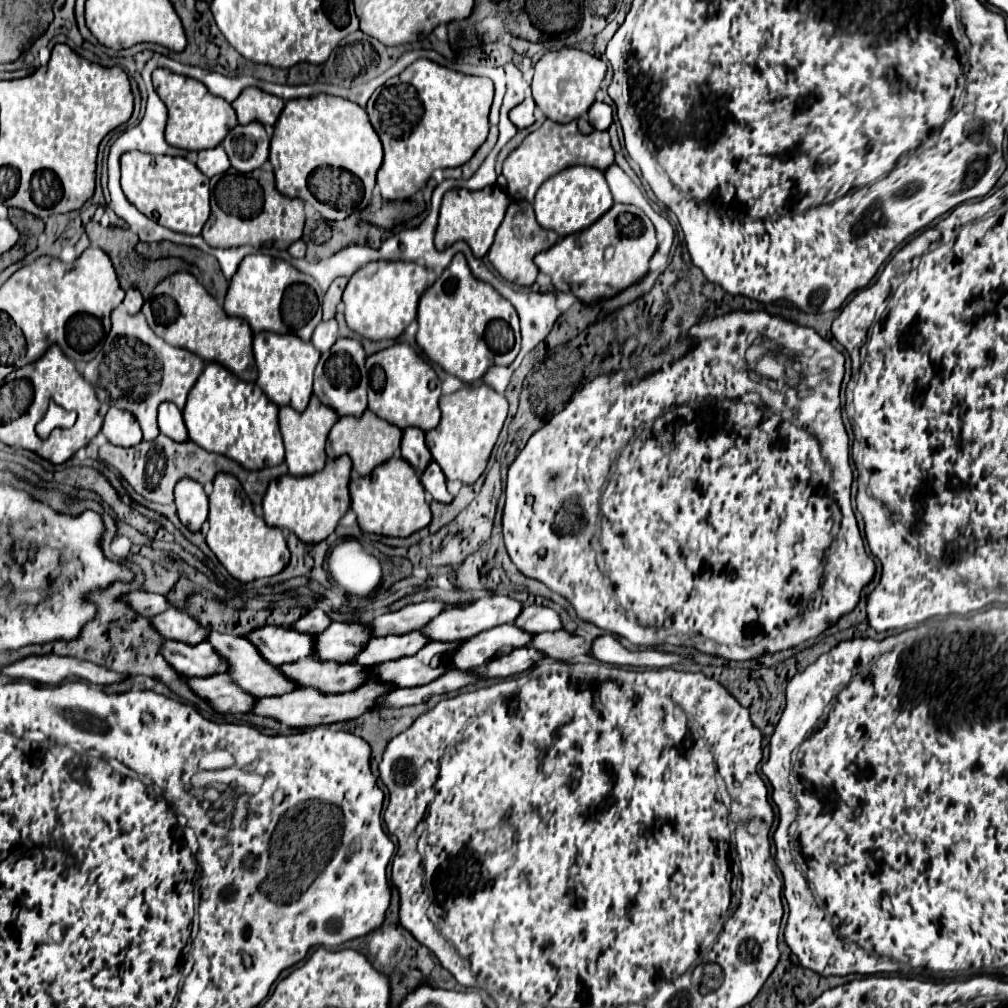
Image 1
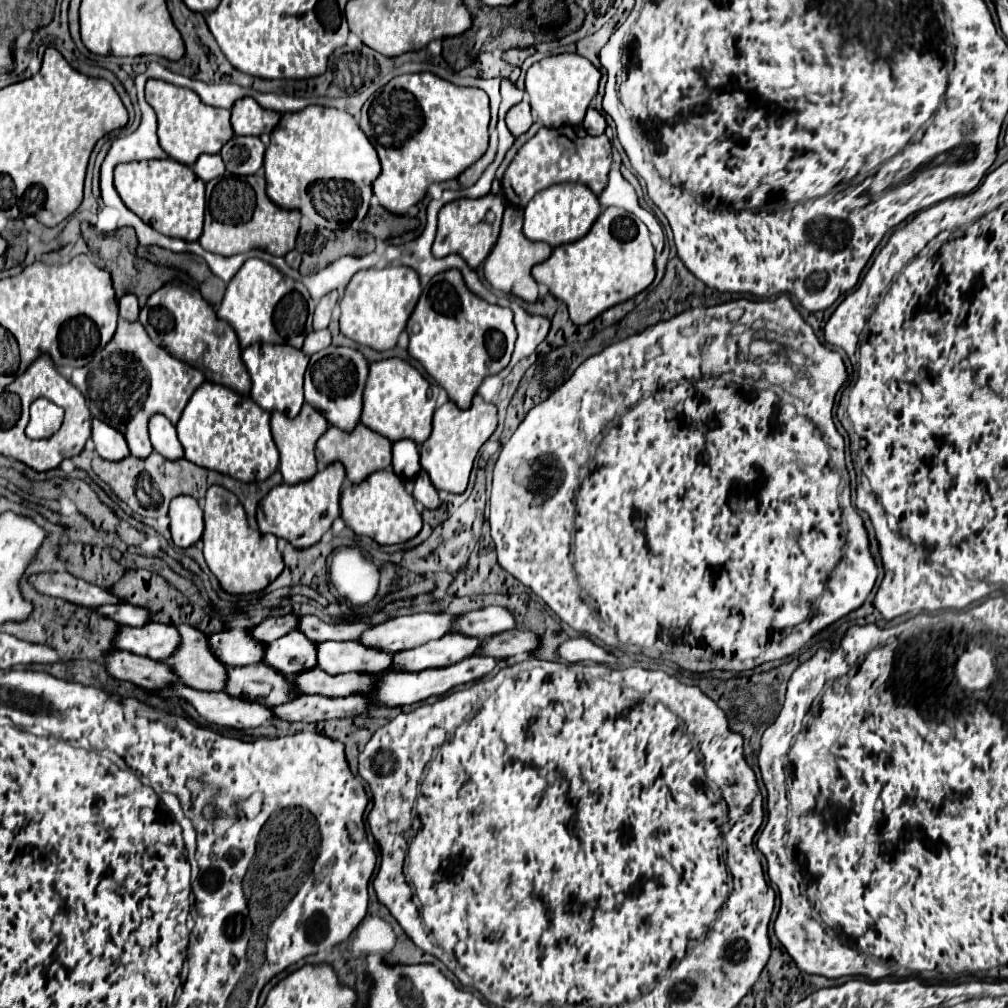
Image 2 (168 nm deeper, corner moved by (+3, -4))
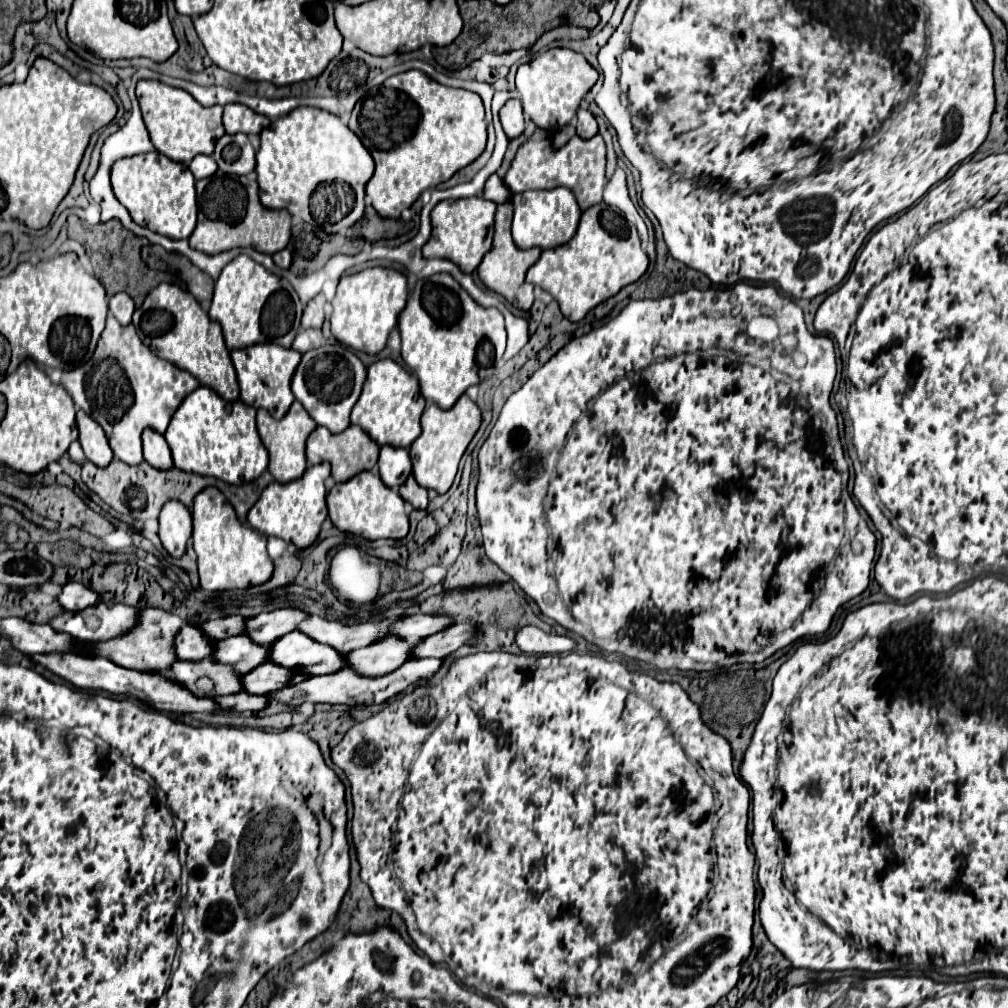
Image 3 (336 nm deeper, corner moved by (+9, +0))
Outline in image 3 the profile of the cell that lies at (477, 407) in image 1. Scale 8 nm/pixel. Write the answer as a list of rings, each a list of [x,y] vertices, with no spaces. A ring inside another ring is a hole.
[[[463,394],[455,402],[455,406],[449,408],[449,410],[443,410],[443,408],[431,404],[421,416],[423,432],[409,448],[409,454],[411,454],[411,460],[413,460],[415,480],[423,488],[433,488],[439,494],[445,494],[451,488],[451,484],[457,476],[459,460],[461,460],[463,452],[467,450],[471,438],[479,430],[479,426],[481,426],[481,410],[467,394]]]

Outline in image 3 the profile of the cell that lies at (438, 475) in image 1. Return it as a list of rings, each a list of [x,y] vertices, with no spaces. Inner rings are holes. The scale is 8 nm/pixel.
[[[409,476],[409,478],[401,484],[399,494],[401,494],[403,500],[411,502],[415,508],[419,508],[419,510],[425,510],[425,508],[427,508],[427,502],[429,502],[429,500],[427,500],[427,490],[421,488],[413,476]]]

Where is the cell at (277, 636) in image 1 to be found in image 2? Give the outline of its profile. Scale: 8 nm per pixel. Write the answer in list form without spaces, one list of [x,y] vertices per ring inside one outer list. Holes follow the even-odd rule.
[[[223,630],[223,632],[211,634],[207,636],[207,644],[213,656],[225,666],[245,666],[245,664],[255,664],[263,660],[263,644],[253,640],[245,630]]]

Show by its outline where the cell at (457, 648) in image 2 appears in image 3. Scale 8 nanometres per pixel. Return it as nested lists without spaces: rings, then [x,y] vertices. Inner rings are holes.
[[[395,636],[381,640],[379,644],[371,644],[369,648],[359,648],[347,654],[347,662],[363,676],[383,676],[387,672],[397,670],[405,660],[411,660],[409,648],[417,642],[401,642]]]

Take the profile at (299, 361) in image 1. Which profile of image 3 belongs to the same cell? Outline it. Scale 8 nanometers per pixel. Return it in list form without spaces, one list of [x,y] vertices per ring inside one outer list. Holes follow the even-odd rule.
[[[255,344],[243,350],[233,350],[231,360],[237,370],[241,400],[253,408],[265,408],[273,418],[285,416],[295,400],[291,392],[291,376],[301,360],[301,354],[293,348],[285,350],[277,344]]]

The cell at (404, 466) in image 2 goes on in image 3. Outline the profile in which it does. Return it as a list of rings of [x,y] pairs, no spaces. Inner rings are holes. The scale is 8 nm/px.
[[[389,444],[381,446],[379,474],[389,488],[397,490],[397,486],[401,486],[411,474],[411,468],[411,456],[407,448],[393,448]]]

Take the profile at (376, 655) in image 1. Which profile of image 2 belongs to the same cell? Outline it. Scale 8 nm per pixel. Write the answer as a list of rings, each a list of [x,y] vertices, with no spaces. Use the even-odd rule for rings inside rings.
[[[317,642],[317,666],[327,674],[381,674],[389,668],[391,654],[361,648],[359,642]]]

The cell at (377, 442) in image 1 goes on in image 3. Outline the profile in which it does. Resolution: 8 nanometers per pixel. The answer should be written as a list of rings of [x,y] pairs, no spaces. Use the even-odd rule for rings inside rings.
[[[319,426],[307,438],[307,460],[311,464],[329,462],[331,464],[331,476],[335,478],[335,482],[345,482],[363,470],[371,470],[377,464],[379,446],[377,446],[377,442],[373,442],[369,438],[369,434],[363,428],[357,428],[357,426],[349,426],[341,434],[333,434],[327,428]]]

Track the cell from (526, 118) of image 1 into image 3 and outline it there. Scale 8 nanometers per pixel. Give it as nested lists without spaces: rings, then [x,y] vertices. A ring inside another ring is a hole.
[[[509,100],[501,112],[499,112],[499,118],[501,118],[501,124],[503,124],[503,130],[505,134],[513,140],[517,138],[523,130],[525,130],[525,120],[523,120],[523,108],[521,108],[521,100]]]

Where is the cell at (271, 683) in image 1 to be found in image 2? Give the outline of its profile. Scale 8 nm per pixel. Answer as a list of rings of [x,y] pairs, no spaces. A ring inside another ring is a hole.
[[[177,624],[181,644],[169,658],[159,662],[167,664],[169,670],[189,688],[207,688],[219,692],[223,688],[223,666],[211,652],[207,652],[207,636],[189,624]]]

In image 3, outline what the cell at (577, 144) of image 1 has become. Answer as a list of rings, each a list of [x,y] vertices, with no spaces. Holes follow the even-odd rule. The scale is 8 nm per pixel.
[[[537,128],[533,136],[523,142],[511,162],[511,168],[505,174],[505,184],[513,194],[537,188],[557,188],[565,186],[575,192],[581,210],[587,210],[593,204],[601,202],[603,184],[605,184],[605,142],[601,134],[595,134],[591,140],[573,136],[563,148],[553,148],[553,130]]]

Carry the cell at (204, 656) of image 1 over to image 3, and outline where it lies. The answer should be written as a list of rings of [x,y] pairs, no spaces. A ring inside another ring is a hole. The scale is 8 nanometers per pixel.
[[[103,602],[95,608],[85,608],[81,612],[61,614],[51,620],[51,626],[57,632],[67,632],[79,642],[95,642],[95,640],[113,640],[113,636],[121,636],[137,624],[139,608],[115,604],[105,606]]]

